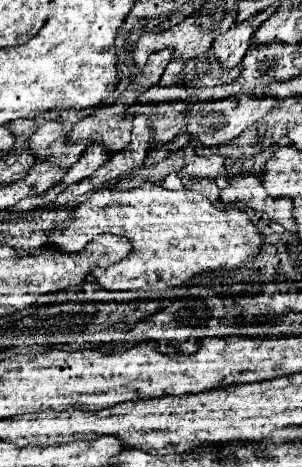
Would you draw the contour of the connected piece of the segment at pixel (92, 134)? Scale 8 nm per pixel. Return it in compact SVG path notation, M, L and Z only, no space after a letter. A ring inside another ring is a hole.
M102 107L94 111L92 115L78 121L70 133L70 139L90 139L90 141L102 141L110 147L112 153L122 151L130 143L132 135L132 119L124 117L124 107Z

